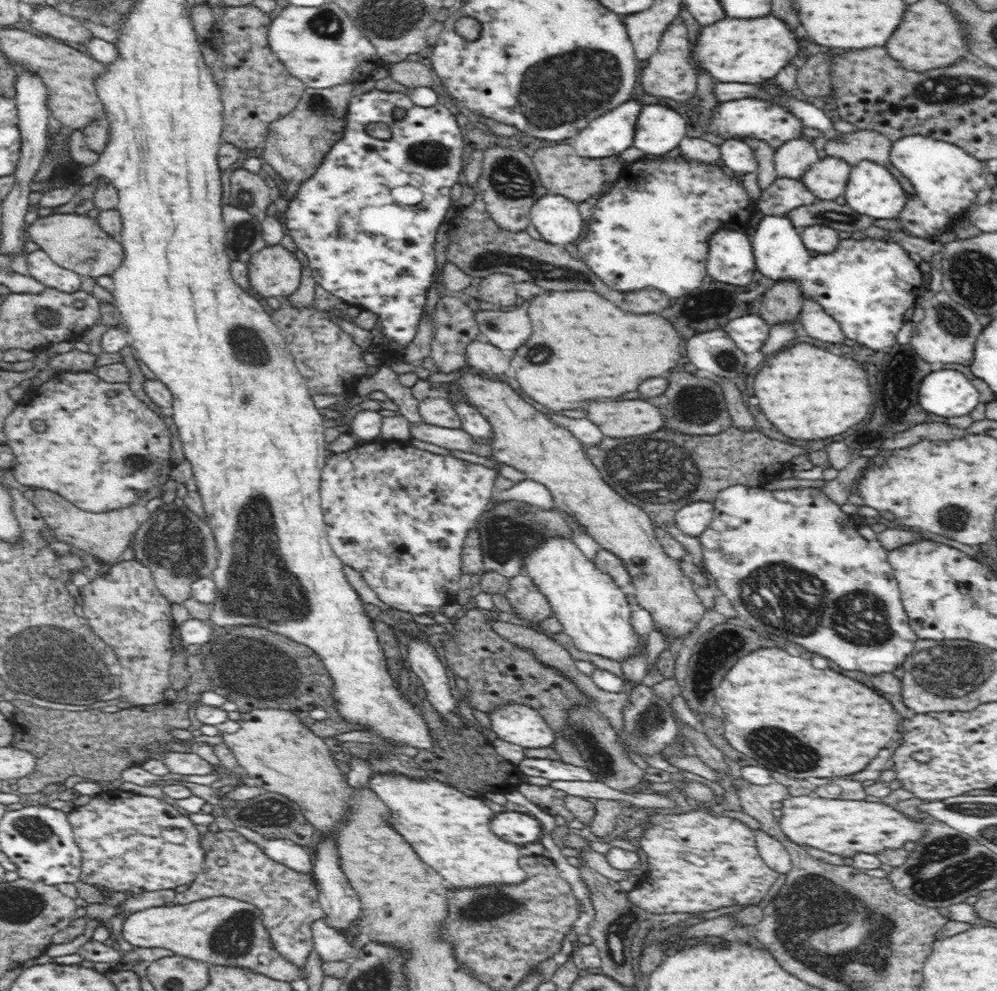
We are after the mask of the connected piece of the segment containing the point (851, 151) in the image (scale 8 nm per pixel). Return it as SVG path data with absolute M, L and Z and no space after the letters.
M858 129L844 134L840 140L828 140L824 145L826 156L841 158L852 166L861 160L870 160L881 165L890 161L893 141L878 131Z

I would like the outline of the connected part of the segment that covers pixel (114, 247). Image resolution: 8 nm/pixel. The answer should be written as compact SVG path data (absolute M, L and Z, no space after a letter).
M55 213L36 219L29 225L31 243L35 242L48 256L60 266L81 276L111 275L124 260L124 249L118 238L110 236L95 218L74 213Z

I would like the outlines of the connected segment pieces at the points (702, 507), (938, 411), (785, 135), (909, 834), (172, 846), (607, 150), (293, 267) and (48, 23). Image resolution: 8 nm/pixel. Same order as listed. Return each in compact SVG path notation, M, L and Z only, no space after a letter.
M696 501L683 506L676 512L676 526L690 538L698 538L707 530L707 526L715 516L713 503L708 501Z
M956 370L930 372L920 381L918 392L925 411L946 419L970 415L980 404L978 390Z
M749 95L746 98L732 99L731 101L722 102L716 106L718 110L712 112L708 124L708 132L721 136L722 138L744 138L750 137L760 139L769 143L770 147L776 150L780 145L787 140L797 139L802 137L801 133L803 124L796 115L791 114L791 110L779 105L779 102L770 102L760 98L752 98Z
M789 796L780 801L782 816L778 818L782 832L797 846L812 848L851 858L854 854L880 854L884 850L903 848L906 842L918 843L926 834L926 825L906 817L882 801L827 799L824 797Z
M119 788L101 790L83 806L75 806L68 814L74 838L81 852L80 881L100 885L108 891L125 894L175 890L178 886L190 885L201 876L205 850L199 843L195 824L177 807L162 798L144 796Z
M624 102L612 112L592 120L590 126L572 140L572 146L580 156L588 159L616 156L632 146L638 114L638 102Z
M282 245L267 246L250 257L247 263L250 286L262 296L290 296L301 282L303 258L288 251Z
M36 6L31 15L30 25L48 36L61 42L78 42L86 44L92 33L84 27L83 22L68 16L53 6Z

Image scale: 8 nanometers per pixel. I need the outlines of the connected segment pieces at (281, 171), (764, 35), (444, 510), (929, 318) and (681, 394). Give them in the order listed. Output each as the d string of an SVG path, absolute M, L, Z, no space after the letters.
M354 83L342 84L325 89L308 87L299 98L296 108L269 126L268 140L264 142L259 156L286 181L284 195L289 201L296 196L300 184L316 172L323 156L343 135L349 101L355 94L353 85Z
M724 18L702 28L692 58L700 58L720 83L756 85L775 78L786 64L792 64L798 50L802 49L798 46L796 34L780 18Z
M386 440L386 444L367 444L356 445L348 452L336 453L328 458L323 467L320 480L320 496L323 510L323 517L326 523L327 536L336 556L348 566L356 569L362 574L368 586L376 592L378 598L401 612L410 614L427 614L429 612L437 613L444 604L448 603L456 595L457 590L462 585L463 571L461 570L462 550L469 531L477 528L477 520L488 508L490 498L494 492L494 486L499 472L492 468L472 464L466 460L458 460L452 455L440 455L426 450L418 450L412 445L400 446L398 441Z
M925 306L922 322L912 324L910 343L926 362L942 362L942 364L964 364L970 366L974 358L975 342L972 336L952 336L948 334L934 308Z
M689 372L668 374L668 386L662 395L648 400L664 416L664 431L692 436L713 436L731 428L731 417L719 382Z

